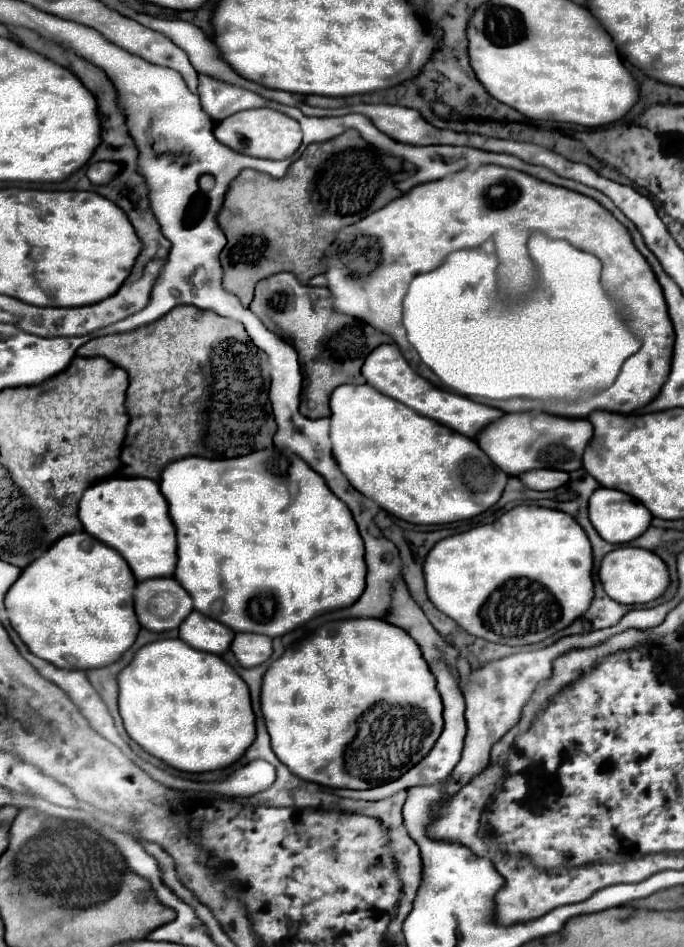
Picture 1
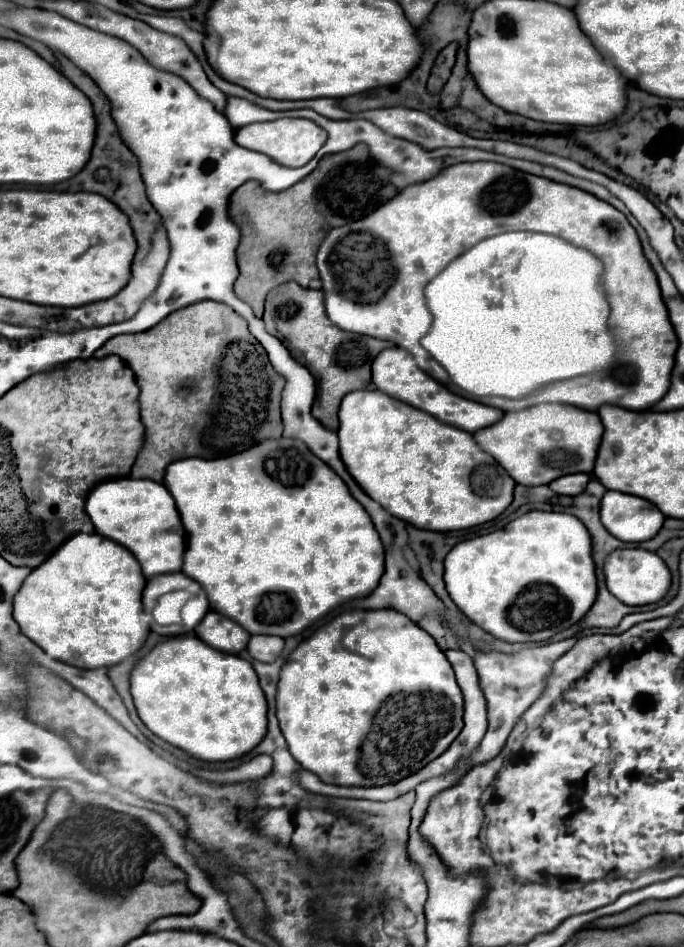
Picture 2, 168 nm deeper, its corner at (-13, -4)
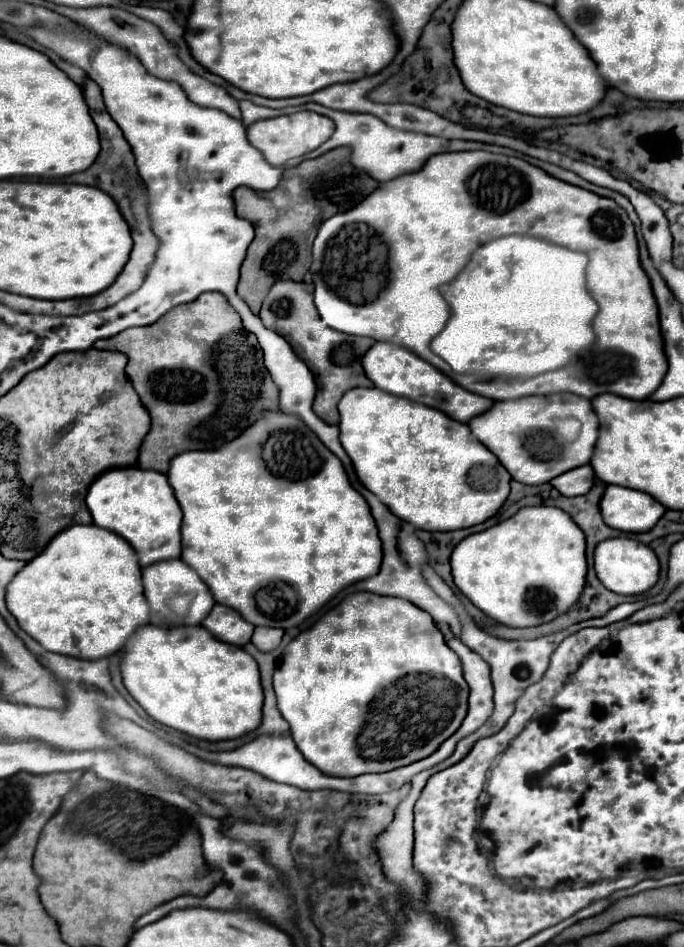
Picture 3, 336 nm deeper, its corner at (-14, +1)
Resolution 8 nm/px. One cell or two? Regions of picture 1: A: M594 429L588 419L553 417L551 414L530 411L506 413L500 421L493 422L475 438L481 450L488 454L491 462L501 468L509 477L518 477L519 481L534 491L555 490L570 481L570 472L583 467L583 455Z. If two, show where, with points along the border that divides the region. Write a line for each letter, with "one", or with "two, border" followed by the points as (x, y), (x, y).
A: two, border (568, 473), (560, 469), (539, 467), (522, 471), (518, 476)

